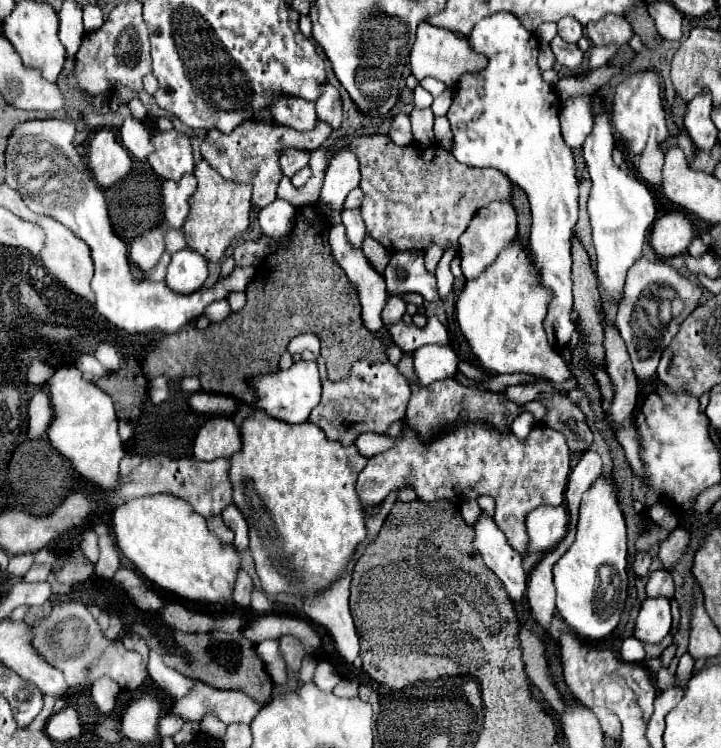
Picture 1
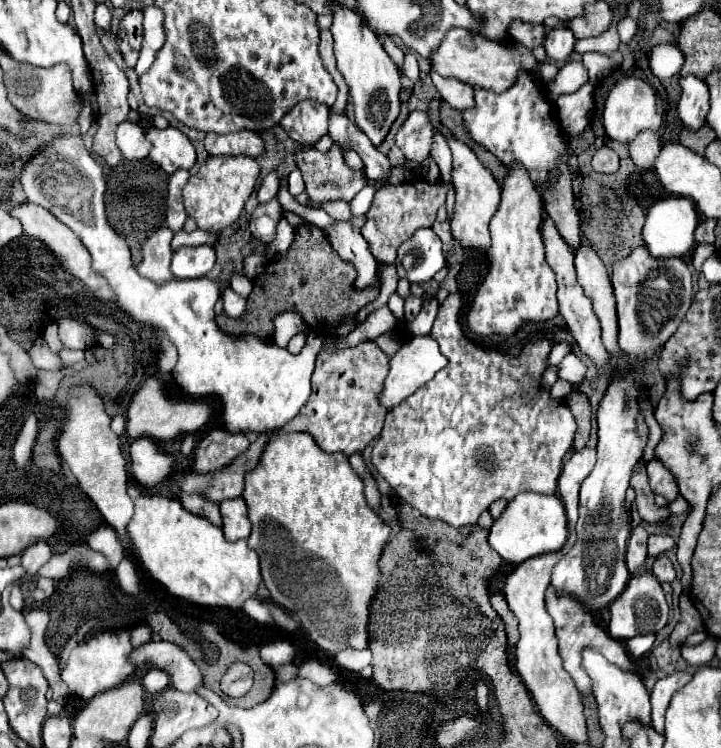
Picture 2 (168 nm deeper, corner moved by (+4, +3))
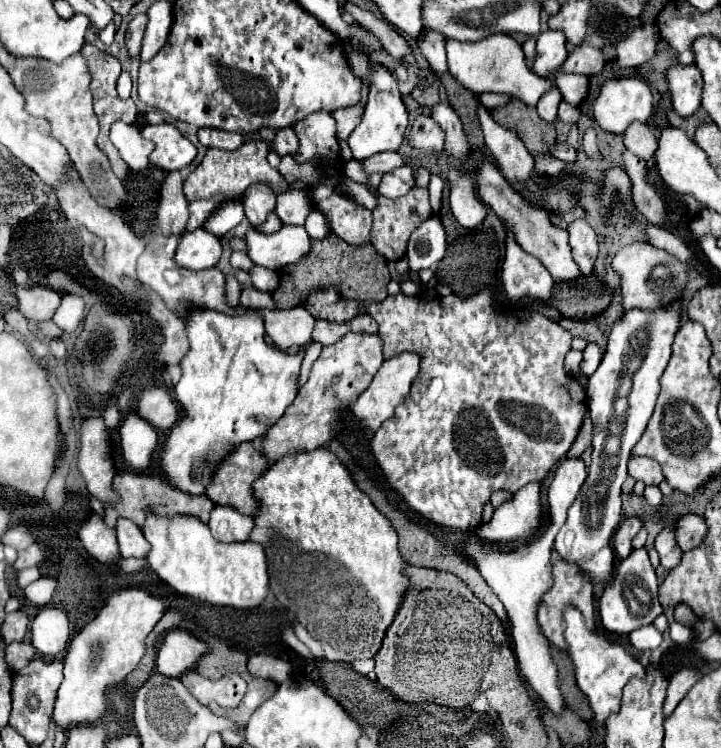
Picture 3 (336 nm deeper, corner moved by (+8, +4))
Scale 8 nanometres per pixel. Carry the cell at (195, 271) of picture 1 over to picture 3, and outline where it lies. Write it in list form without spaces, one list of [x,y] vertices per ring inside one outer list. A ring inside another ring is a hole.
[[[198,228],[194,232],[184,232],[180,236],[174,260],[180,268],[206,270],[216,266],[220,254],[222,254],[220,240],[214,234],[206,232],[204,228]]]

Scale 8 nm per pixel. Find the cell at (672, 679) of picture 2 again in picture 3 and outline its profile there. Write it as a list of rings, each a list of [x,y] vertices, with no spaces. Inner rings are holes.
[[[684,668],[676,674],[670,676],[668,680],[668,690],[666,690],[666,700],[664,700],[664,716],[670,716],[674,712],[674,708],[678,706],[678,702],[686,696],[686,692],[700,680],[700,672],[692,670],[692,668]]]

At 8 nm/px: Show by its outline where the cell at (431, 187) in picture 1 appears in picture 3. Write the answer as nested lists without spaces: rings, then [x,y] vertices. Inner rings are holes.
[[[416,188],[398,200],[390,200],[384,196],[378,196],[376,200],[378,200],[378,206],[372,210],[374,222],[372,222],[372,230],[370,230],[370,244],[386,260],[400,260],[406,252],[406,242],[408,242],[410,234],[424,220],[428,220],[432,216],[432,208],[428,202],[428,188]]]

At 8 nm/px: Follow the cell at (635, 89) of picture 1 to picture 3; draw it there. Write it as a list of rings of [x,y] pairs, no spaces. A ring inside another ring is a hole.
[[[638,78],[606,80],[594,102],[594,114],[604,132],[624,134],[630,122],[648,122],[652,114],[652,92]]]

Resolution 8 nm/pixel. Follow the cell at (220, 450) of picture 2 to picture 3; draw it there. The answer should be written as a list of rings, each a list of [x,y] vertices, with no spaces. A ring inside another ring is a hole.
[[[250,442],[240,444],[238,448],[234,448],[224,460],[222,464],[218,464],[218,468],[214,470],[214,476],[210,478],[210,484],[206,486],[206,496],[214,502],[214,504],[228,504],[238,508],[240,512],[254,516],[254,512],[258,510],[258,504],[252,498],[252,482],[268,468],[268,464],[264,462],[262,454],[258,450],[254,450],[254,446]]]

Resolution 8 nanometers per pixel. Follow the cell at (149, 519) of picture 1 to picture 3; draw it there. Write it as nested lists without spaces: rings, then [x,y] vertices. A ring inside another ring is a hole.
[[[154,512],[146,514],[146,522],[142,526],[146,540],[150,542],[150,552],[146,560],[150,568],[176,592],[210,602],[214,606],[230,606],[230,608],[254,608],[268,594],[268,572],[266,572],[266,554],[262,544],[258,542],[218,542],[210,534],[208,524],[194,520],[192,516],[154,516]]]

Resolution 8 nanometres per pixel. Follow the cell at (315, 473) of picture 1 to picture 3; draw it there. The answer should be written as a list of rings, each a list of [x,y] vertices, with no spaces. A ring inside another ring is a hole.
[[[316,448],[312,452],[298,452],[294,456],[282,456],[282,460],[276,460],[254,484],[252,484],[252,492],[254,492],[254,500],[258,502],[258,512],[254,516],[254,530],[250,534],[252,542],[258,542],[264,546],[266,558],[268,558],[268,576],[270,576],[270,590],[276,596],[276,600],[290,612],[294,612],[294,616],[298,618],[298,622],[312,634],[312,638],[316,638],[322,644],[324,656],[326,660],[340,660],[340,662],[352,662],[356,658],[374,658],[374,654],[380,648],[380,642],[384,638],[386,628],[390,626],[390,622],[394,620],[394,614],[400,606],[400,596],[406,592],[408,588],[408,580],[402,574],[404,568],[404,560],[398,552],[398,536],[394,526],[390,524],[390,520],[386,516],[382,516],[376,506],[372,504],[372,500],[356,488],[348,468],[338,460],[338,456],[326,448]]]

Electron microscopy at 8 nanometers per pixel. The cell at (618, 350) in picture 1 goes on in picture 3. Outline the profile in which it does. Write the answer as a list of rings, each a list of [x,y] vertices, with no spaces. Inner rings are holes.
[[[576,220],[574,224],[570,224],[568,234],[570,234],[570,248],[574,262],[578,264],[584,276],[590,276],[594,272],[594,262],[598,256],[598,238],[594,230],[588,226],[588,222]]]

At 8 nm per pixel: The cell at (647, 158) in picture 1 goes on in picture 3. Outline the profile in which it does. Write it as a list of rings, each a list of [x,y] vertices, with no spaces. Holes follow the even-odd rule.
[[[632,122],[624,132],[624,146],[642,160],[650,160],[656,152],[656,138],[642,122]]]

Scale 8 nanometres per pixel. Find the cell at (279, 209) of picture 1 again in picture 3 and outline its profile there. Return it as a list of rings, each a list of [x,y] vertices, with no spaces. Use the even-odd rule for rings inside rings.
[[[282,226],[274,234],[262,234],[256,228],[246,232],[248,254],[256,266],[280,270],[298,262],[310,250],[310,236],[304,226]]]

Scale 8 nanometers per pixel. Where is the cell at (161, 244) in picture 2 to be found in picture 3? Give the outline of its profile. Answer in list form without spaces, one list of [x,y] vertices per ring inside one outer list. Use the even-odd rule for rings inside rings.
[[[152,232],[152,236],[146,242],[144,252],[138,258],[136,264],[136,276],[138,280],[152,288],[166,304],[170,310],[176,310],[180,302],[186,302],[188,306],[198,306],[198,308],[210,308],[210,310],[220,310],[224,314],[232,314],[232,308],[226,306],[224,300],[224,274],[218,268],[210,270],[186,270],[178,268],[174,264],[174,252],[178,246],[178,236],[164,236],[160,232]]]

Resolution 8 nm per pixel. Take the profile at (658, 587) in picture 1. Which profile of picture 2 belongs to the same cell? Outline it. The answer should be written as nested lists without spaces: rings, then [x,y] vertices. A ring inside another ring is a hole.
[[[658,557],[652,565],[652,573],[658,577],[658,581],[666,581],[666,583],[672,583],[676,577],[676,571],[668,557]]]

